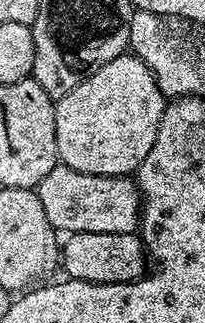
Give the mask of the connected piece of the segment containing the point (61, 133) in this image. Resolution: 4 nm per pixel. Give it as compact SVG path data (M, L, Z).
M127 52L108 60L104 68L76 84L68 96L57 99L54 115L59 163L92 176L133 175L156 144L156 128L160 128L167 101L142 58Z

